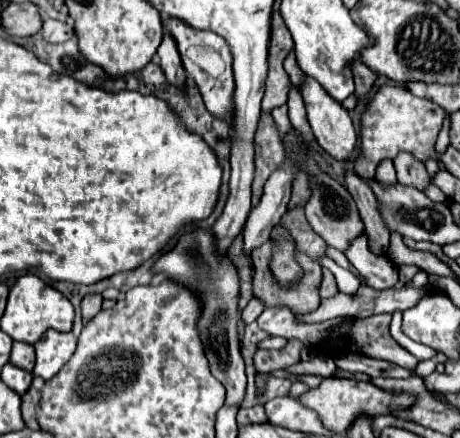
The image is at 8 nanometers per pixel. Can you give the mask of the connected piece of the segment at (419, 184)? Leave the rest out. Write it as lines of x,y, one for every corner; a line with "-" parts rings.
398,153
398,157
394,159
394,167
398,173
398,181
402,185
412,185
420,191
424,191
430,185
428,183
428,171
426,171
424,163
418,161
414,155

